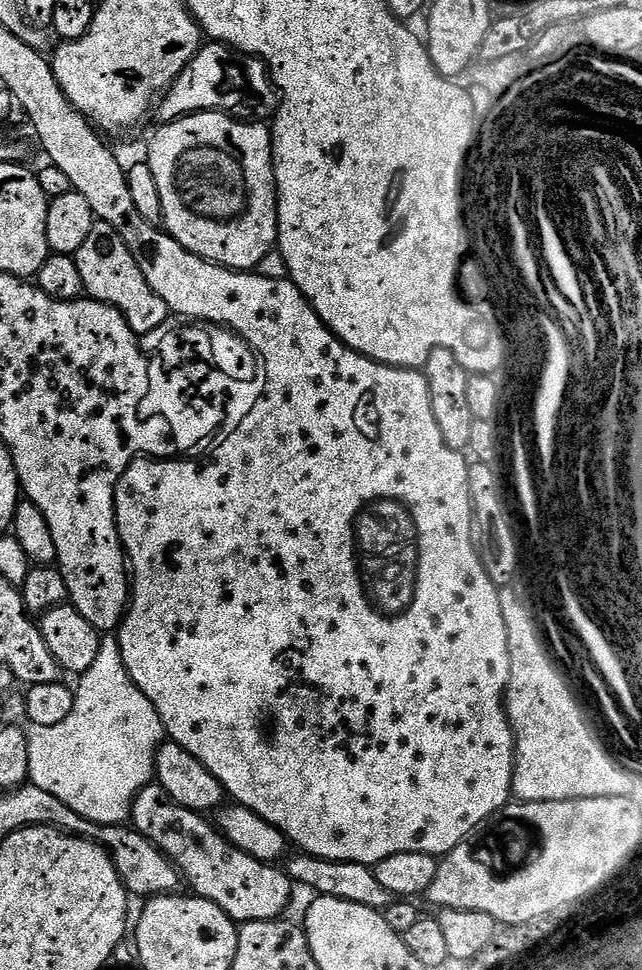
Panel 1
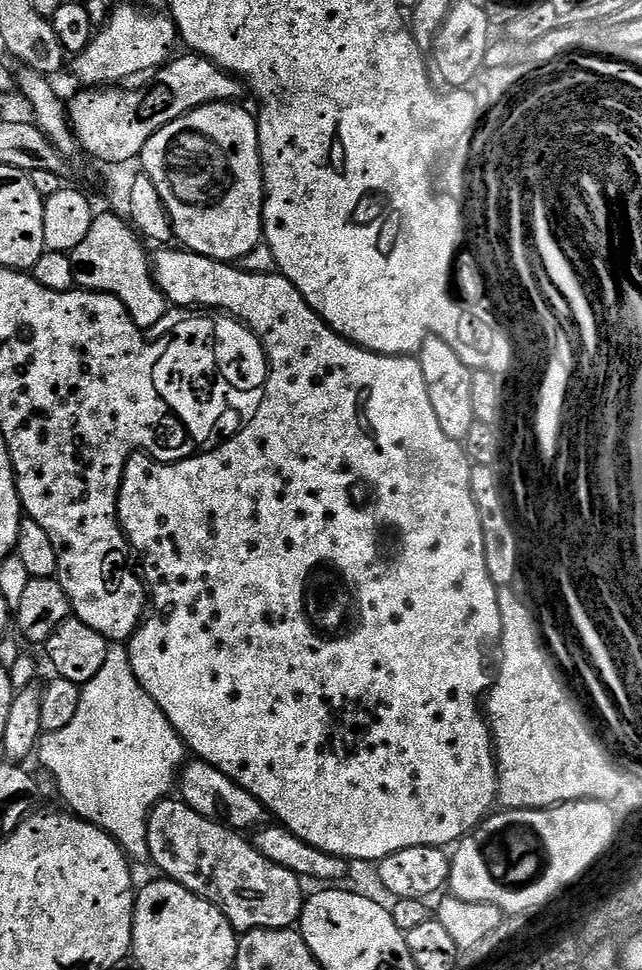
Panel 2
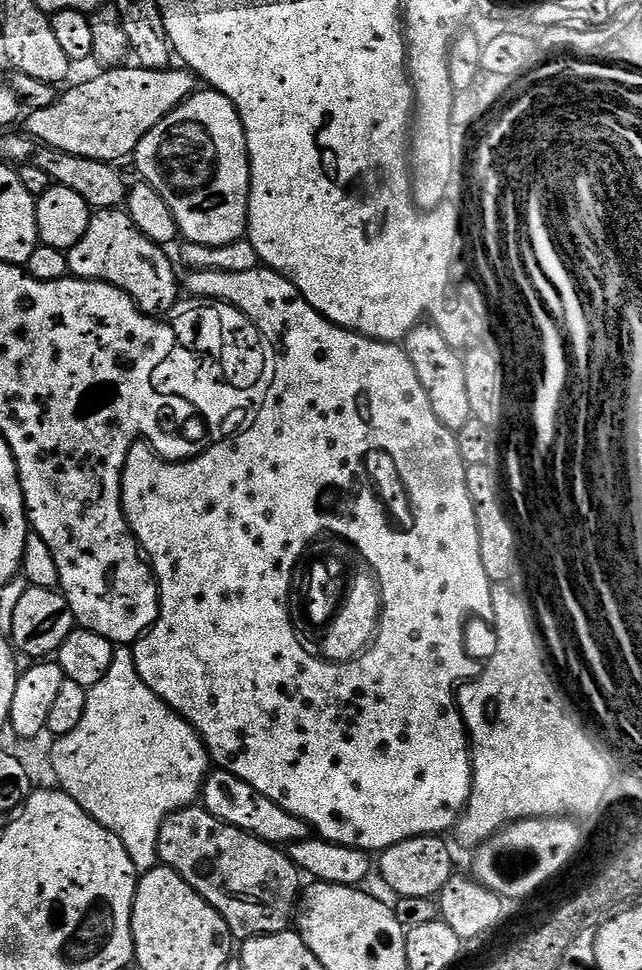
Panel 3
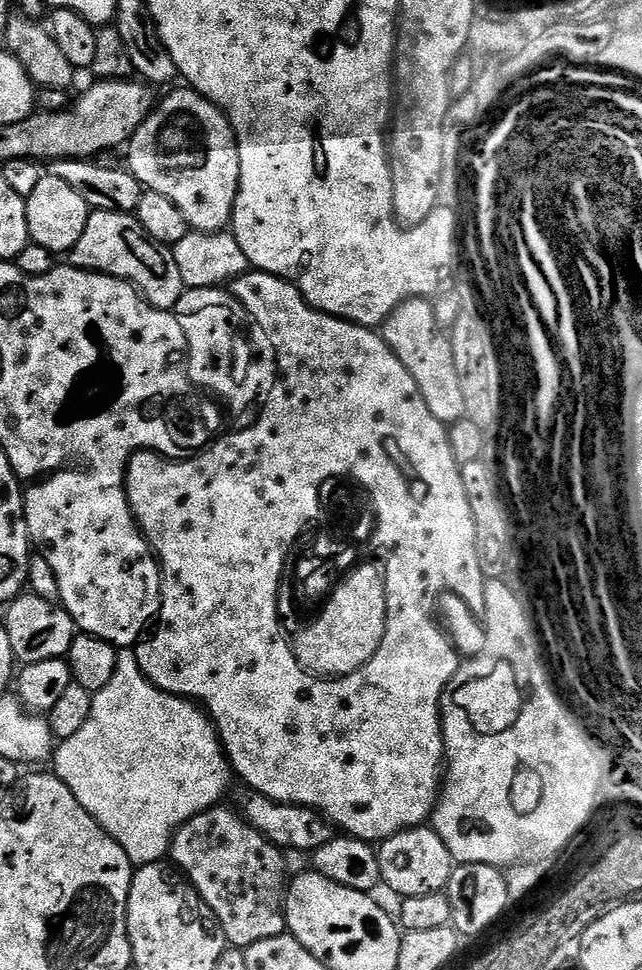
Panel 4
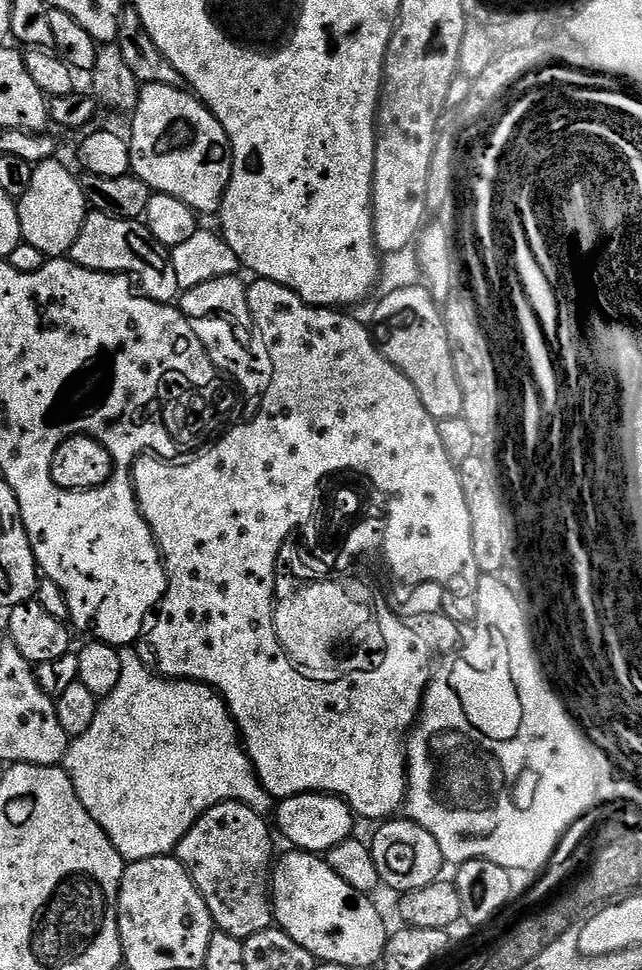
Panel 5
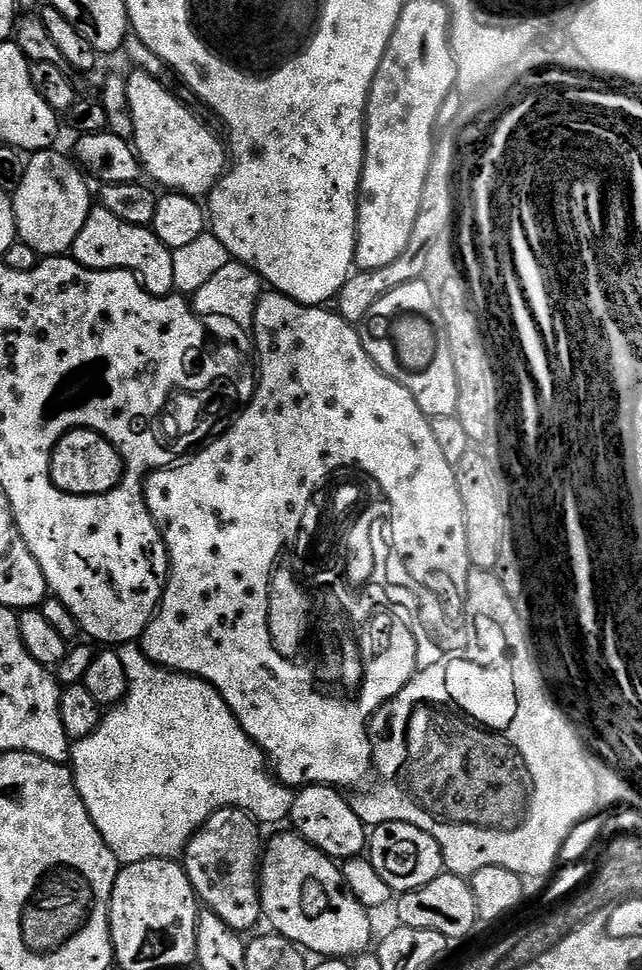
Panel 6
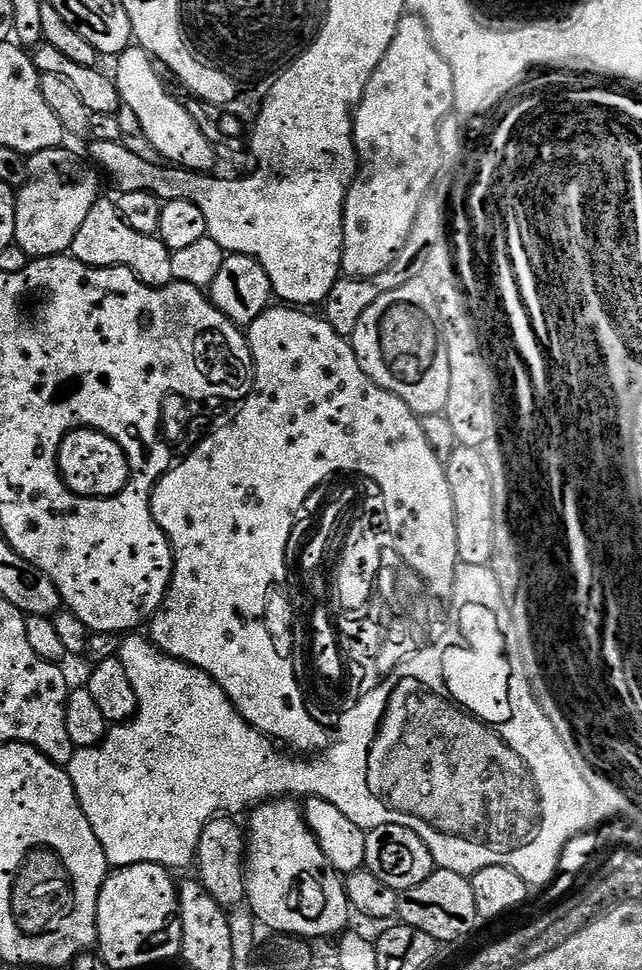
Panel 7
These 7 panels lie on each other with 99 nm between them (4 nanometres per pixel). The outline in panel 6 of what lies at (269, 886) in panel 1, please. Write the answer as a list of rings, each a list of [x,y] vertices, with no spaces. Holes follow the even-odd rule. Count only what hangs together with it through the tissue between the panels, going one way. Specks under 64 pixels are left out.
[[[223,808],[192,835],[182,853],[184,872],[194,886],[199,903],[241,934],[251,933],[251,928],[262,920],[258,879],[262,859],[260,832],[261,825],[249,812]]]

